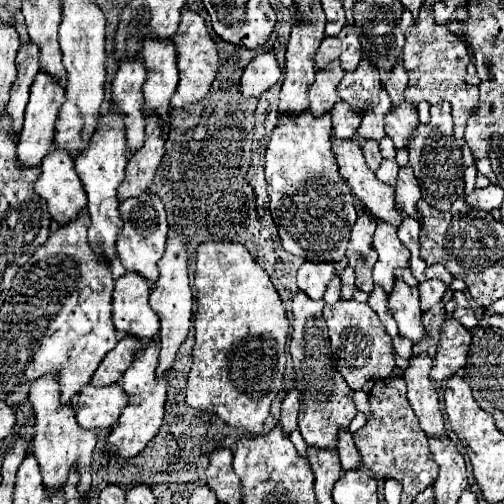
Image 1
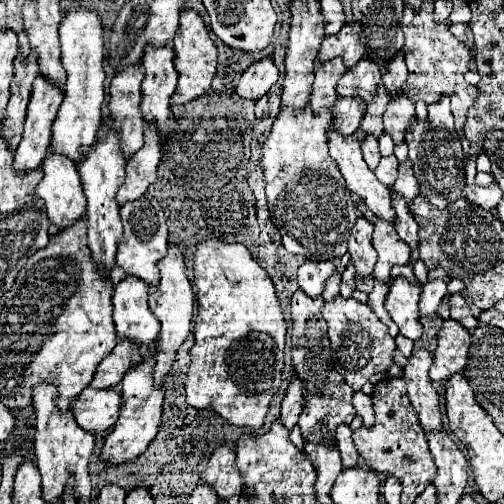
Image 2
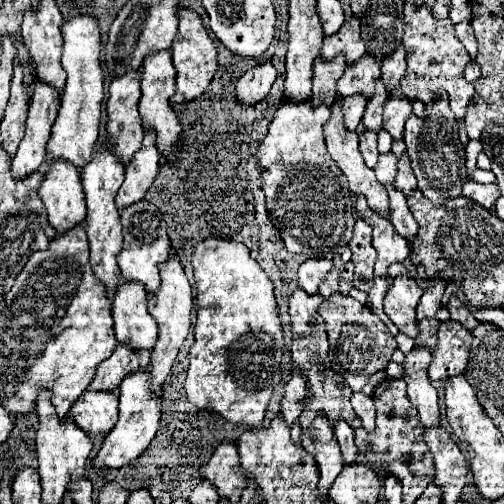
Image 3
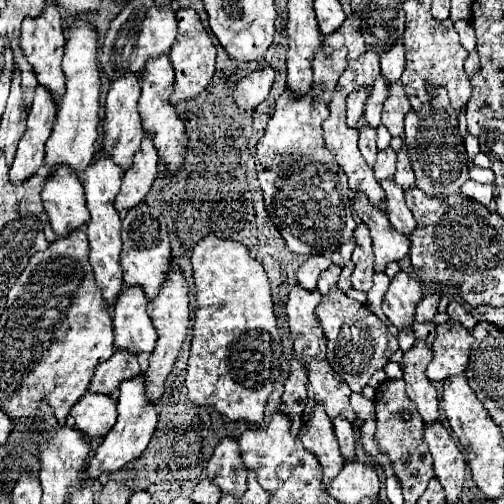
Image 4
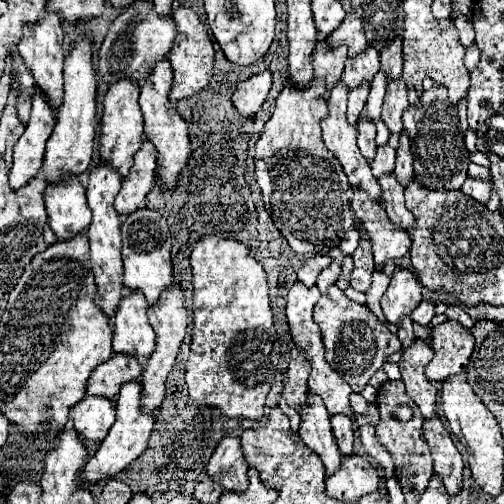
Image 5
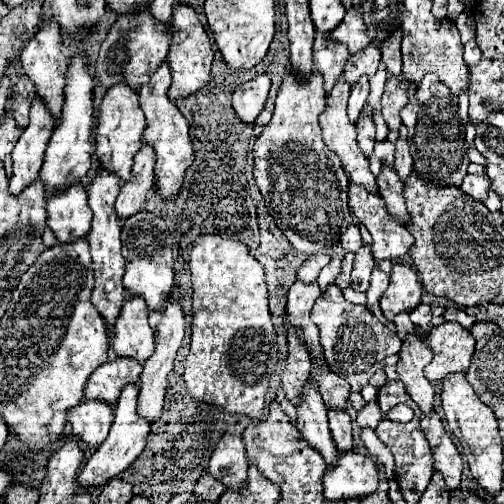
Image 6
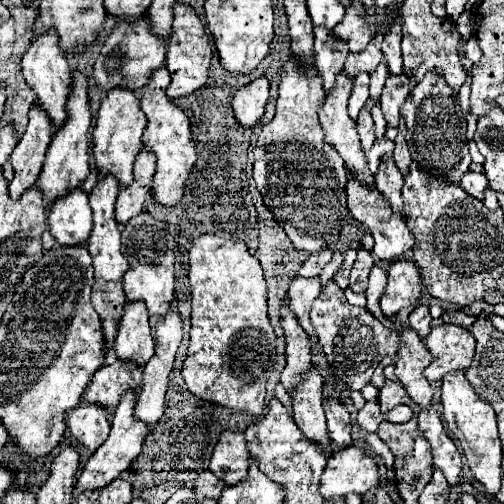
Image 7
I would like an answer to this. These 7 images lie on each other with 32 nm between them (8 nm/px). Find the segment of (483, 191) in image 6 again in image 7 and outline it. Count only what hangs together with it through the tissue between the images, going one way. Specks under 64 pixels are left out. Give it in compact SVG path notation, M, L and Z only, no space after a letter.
M466 172L460 180L460 186L474 198L482 200L484 198L484 190L488 188L488 182L484 180L484 174L476 174L476 172Z

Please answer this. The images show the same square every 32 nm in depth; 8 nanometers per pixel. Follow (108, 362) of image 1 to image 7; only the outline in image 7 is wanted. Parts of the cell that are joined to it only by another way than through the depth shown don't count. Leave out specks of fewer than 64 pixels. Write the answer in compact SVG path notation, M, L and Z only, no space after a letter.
M116 360L110 366L102 366L84 394L84 400L88 404L100 404L102 408L108 408L110 412L116 410L122 394L128 390L138 392L142 386L142 368L132 362Z

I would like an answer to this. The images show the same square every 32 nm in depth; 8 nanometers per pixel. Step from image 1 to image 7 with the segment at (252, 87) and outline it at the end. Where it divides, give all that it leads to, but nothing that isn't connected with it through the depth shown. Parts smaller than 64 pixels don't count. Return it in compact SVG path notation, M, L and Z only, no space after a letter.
M262 76L248 86L240 88L232 98L232 108L236 114L236 120L242 128L252 128L266 112L266 100L268 100L270 84Z

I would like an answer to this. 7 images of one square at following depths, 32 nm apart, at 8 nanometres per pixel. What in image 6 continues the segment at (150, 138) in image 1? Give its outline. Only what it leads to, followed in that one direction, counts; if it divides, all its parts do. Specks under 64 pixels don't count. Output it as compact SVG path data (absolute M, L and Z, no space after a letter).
M144 144L142 150L134 158L134 168L132 168L132 180L128 184L122 184L120 194L116 198L116 214L118 218L126 220L134 214L138 214L144 206L146 194L152 190L155 182L154 167L156 164L156 154L152 146Z

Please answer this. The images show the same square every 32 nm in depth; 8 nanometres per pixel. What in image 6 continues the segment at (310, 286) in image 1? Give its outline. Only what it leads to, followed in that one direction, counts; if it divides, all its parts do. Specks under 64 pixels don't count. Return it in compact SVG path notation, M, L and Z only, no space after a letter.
M316 254L316 256L310 256L310 258L300 266L298 278L300 278L300 280L308 280L308 282L316 280L318 274L320 274L320 270L322 270L328 262L330 262L330 254Z

